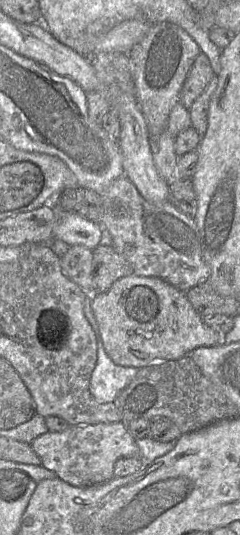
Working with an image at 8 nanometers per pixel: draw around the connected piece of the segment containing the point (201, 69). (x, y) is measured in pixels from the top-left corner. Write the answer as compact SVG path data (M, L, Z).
M201 52L194 60L184 81L179 103L185 108L190 109L214 76L216 75L212 69L210 60Z

